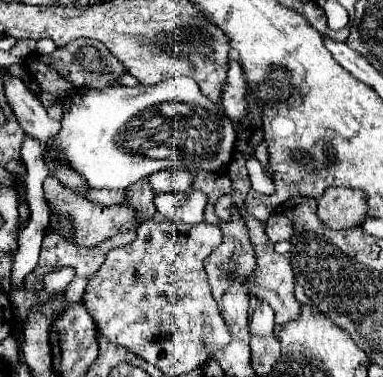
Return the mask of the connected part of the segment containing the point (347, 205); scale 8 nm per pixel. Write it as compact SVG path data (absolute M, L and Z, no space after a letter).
M328 188L318 198L318 218L332 230L362 224L366 210L366 194L358 188Z

